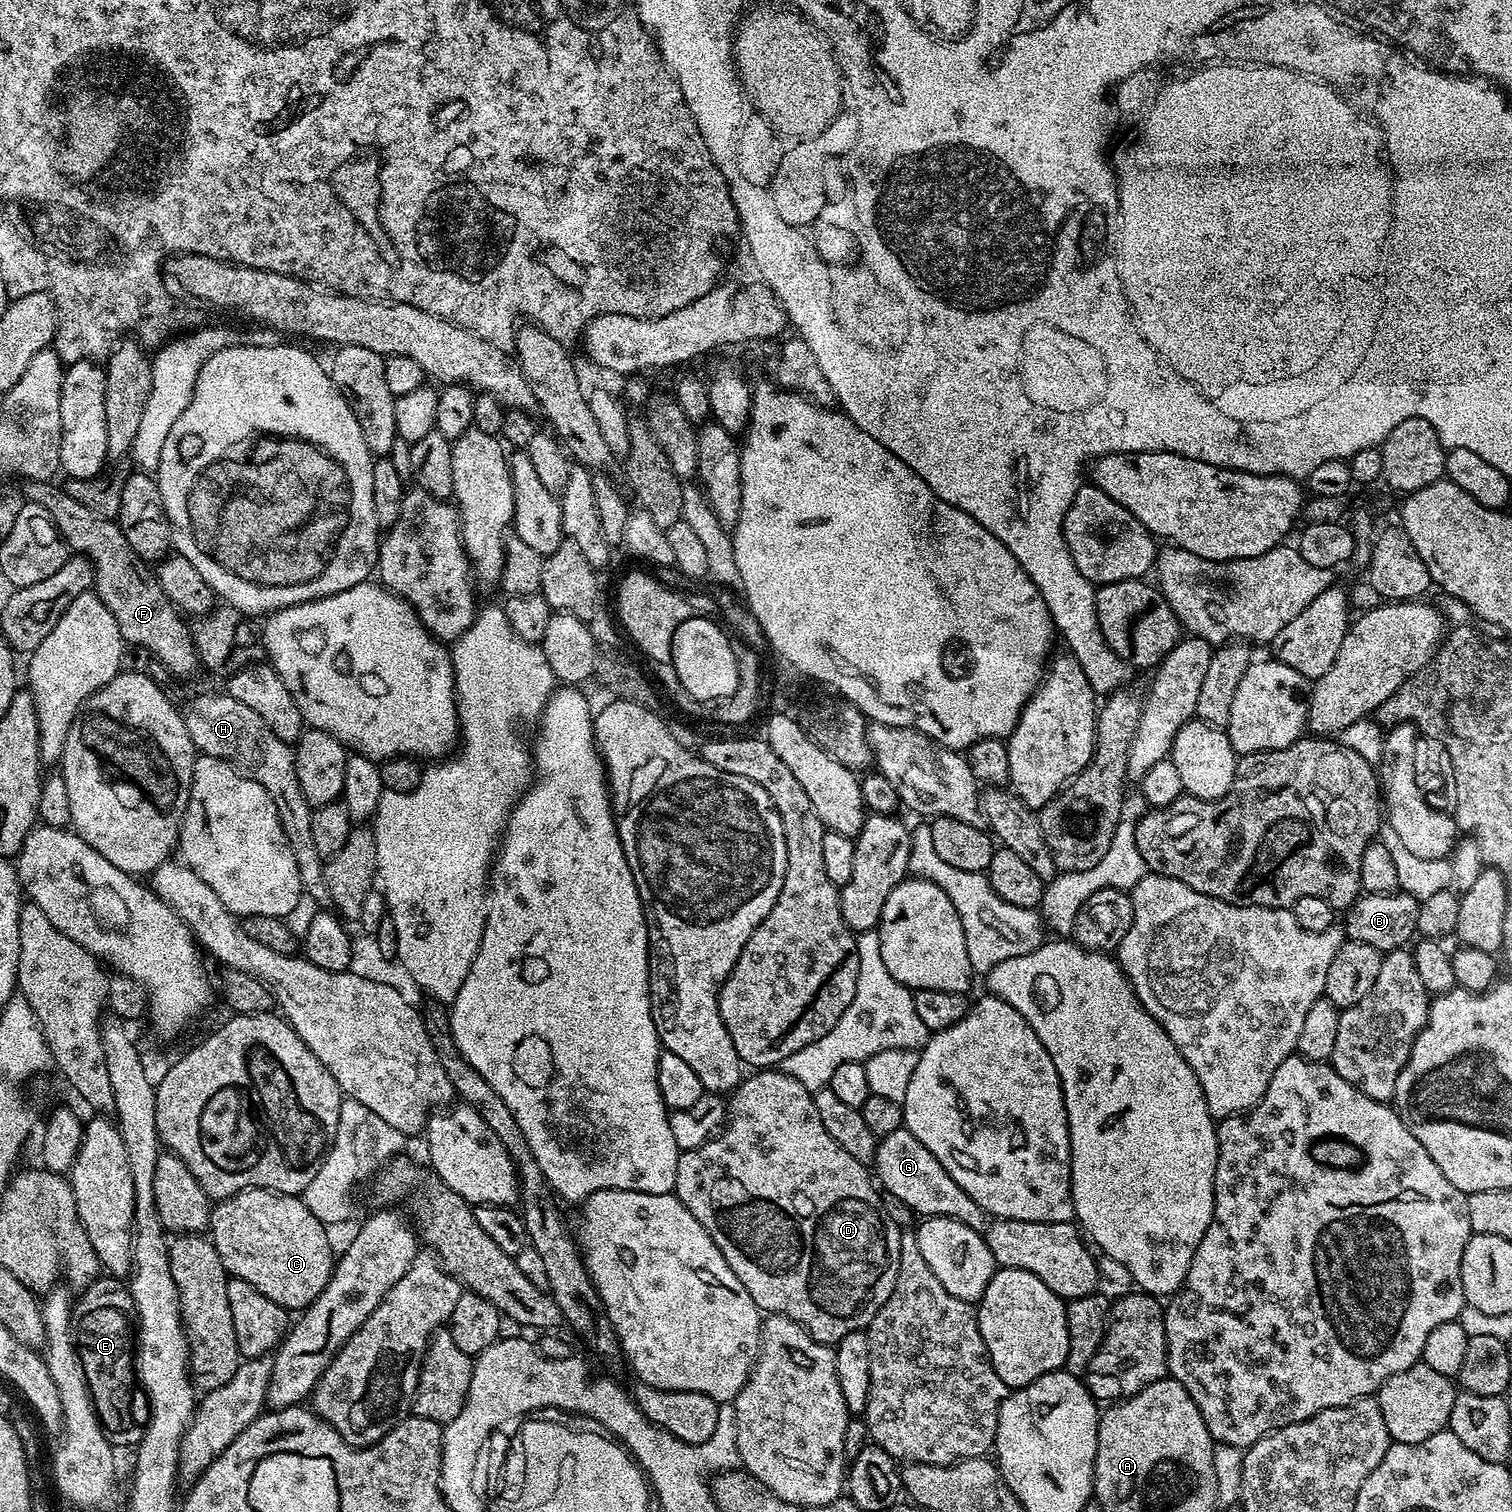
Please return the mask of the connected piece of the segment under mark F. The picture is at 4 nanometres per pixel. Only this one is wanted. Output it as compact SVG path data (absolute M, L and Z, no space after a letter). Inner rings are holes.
M25 480L22 491L27 503L42 506L42 510L54 518L54 526L58 526L58 534L69 549L91 560L96 575L94 591L102 598L106 610L114 614L114 622L118 622L124 641L157 656L165 670L176 676L192 676L201 671L200 655L194 646L189 621L172 605L170 598L166 598L155 571L130 550L130 542L126 542L119 523L82 505L56 482Z

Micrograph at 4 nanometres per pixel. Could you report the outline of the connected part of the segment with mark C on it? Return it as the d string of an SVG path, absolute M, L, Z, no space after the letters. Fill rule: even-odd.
M247 1188L226 1200L219 1201L212 1209L210 1239L222 1258L222 1266L229 1277L250 1282L254 1290L266 1294L285 1310L303 1310L322 1294L326 1282L332 1276L334 1252L328 1241L329 1229L314 1216L300 1196L285 1196L268 1192L265 1188Z

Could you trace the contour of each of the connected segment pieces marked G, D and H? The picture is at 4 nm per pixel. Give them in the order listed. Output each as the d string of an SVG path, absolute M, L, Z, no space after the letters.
M905 1127L894 1130L894 1134L879 1137L874 1176L883 1191L902 1198L902 1202L906 1202L917 1217L949 1216L978 1233L983 1233L990 1223L974 1198L970 1198L966 1190L950 1178L950 1174L946 1174L942 1162L938 1162L938 1158L934 1158L934 1154L930 1154L930 1150L926 1150L926 1146L922 1146L922 1142L918 1142L918 1138L914 1138L914 1134L910 1134Z
M756 1070L751 1074L753 1076L745 1075L731 1093L726 1104L724 1127L702 1146L681 1152L674 1194L682 1202L682 1206L686 1206L686 1210L690 1210L690 1214L694 1214L698 1222L702 1222L706 1234L710 1234L714 1246L722 1250L722 1258L726 1258L730 1270L738 1274L738 1282L746 1286L750 1298L754 1298L761 1313L790 1318L803 1326L818 1342L835 1346L842 1338L846 1338L846 1334L867 1329L874 1314L878 1314L878 1310L890 1298L900 1269L898 1254L902 1230L892 1221L890 1214L886 1214L869 1169L858 1162L858 1158L846 1154L846 1150L842 1150L842 1146L838 1146L838 1142L834 1142L834 1138L826 1134L826 1126L822 1126L822 1118L818 1118L818 1109L814 1106L813 1093L808 1092L802 1082L779 1070Z
M227 694L220 696L196 696L183 709L184 725L192 739L197 753L205 756L216 756L235 768L238 774L258 782L266 794L274 802L278 810L278 818L286 838L290 842L290 850L294 850L294 862L298 862L301 889L314 898L317 906L331 905L330 890L326 890L324 881L325 857L318 854L312 837L310 818L313 807L306 802L306 794L302 794L302 786L298 786L296 773L296 753L293 745L282 742L250 706L242 706Z

